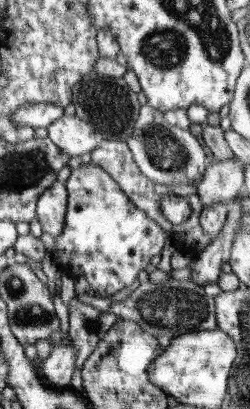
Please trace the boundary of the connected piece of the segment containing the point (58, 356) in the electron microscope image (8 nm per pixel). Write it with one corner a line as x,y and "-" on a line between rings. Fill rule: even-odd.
70,341
68,345
56,345
40,363
40,375
44,383
52,387
69,387
76,365
74,343

